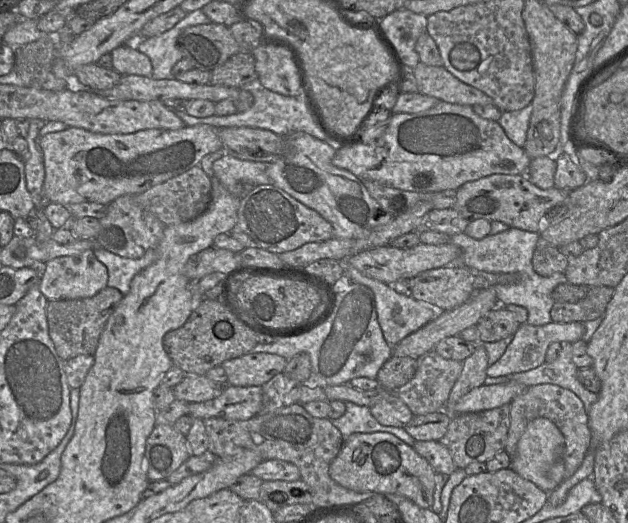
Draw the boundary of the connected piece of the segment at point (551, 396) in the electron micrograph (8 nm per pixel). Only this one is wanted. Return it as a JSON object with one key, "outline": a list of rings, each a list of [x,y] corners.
{"outline":[[[539,384],[528,387],[517,396],[510,404],[510,427],[504,450],[512,459],[526,426],[530,421],[539,417],[552,421],[563,434],[565,443],[561,460],[564,465],[564,479],[572,477],[581,466],[590,448],[591,431],[588,425],[588,413],[583,402],[568,389],[554,384]]]}

